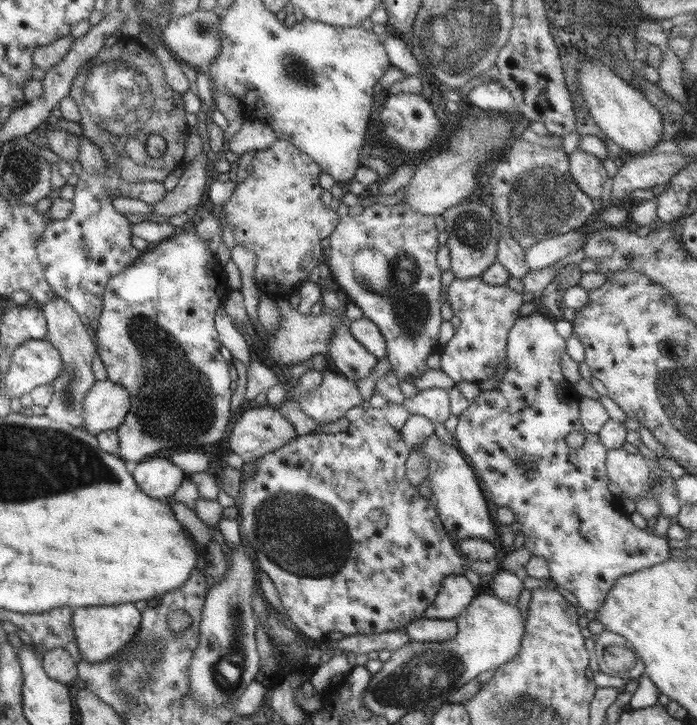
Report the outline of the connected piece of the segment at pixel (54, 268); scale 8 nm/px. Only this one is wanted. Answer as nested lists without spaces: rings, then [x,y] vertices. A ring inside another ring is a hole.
[[[109,163],[101,174],[82,171],[74,186],[75,197],[71,200],[74,203],[73,211],[66,219],[51,221],[38,241],[37,255],[45,279],[57,296],[69,302],[80,316],[99,319],[106,284],[143,253],[132,246],[132,223],[112,206],[111,200],[114,197],[130,197],[153,205],[160,202],[167,192],[163,182],[124,182],[117,166],[109,166]],[[118,189],[121,190],[120,196],[116,196]],[[108,190],[113,190],[113,195]]]

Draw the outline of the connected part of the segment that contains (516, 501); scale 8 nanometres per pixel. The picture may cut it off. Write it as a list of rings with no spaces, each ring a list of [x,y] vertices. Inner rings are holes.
[[[534,312],[531,315],[517,318],[508,334],[505,361],[508,364],[508,371],[503,374],[498,388],[480,391],[478,397],[471,400],[468,409],[460,414],[454,435],[454,443],[468,458],[476,477],[482,483],[482,487],[488,495],[490,503],[494,507],[508,506],[508,508],[512,508],[515,513],[515,520],[522,524],[521,531],[526,537],[524,547],[528,547],[534,556],[544,557],[548,561],[551,579],[557,586],[569,590],[575,596],[580,607],[586,611],[598,612],[598,608],[605,603],[608,591],[614,586],[618,578],[624,574],[632,574],[644,568],[650,568],[661,562],[666,562],[671,556],[671,548],[668,545],[668,538],[666,536],[658,537],[658,535],[648,534],[646,529],[636,527],[630,520],[630,514],[622,505],[622,497],[618,497],[608,490],[610,478],[607,474],[606,457],[609,450],[602,444],[599,435],[586,432],[582,421],[580,421],[579,403],[582,397],[563,376],[560,359],[562,359],[562,355],[566,351],[566,340],[557,334],[554,327],[555,321],[556,319],[552,317],[547,318],[540,312]],[[570,432],[580,432],[585,436],[585,441],[581,447],[577,449],[568,447],[566,436]]]

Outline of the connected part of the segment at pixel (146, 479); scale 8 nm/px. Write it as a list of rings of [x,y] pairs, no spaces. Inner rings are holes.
[[[168,456],[162,458],[150,458],[143,460],[134,466],[132,472],[136,485],[156,500],[171,500],[173,494],[178,491],[187,474],[184,473]]]

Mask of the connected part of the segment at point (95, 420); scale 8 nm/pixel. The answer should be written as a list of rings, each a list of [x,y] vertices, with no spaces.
[[[110,380],[96,381],[84,399],[84,425],[81,429],[94,436],[117,429],[124,423],[131,404],[130,392],[122,386]]]

